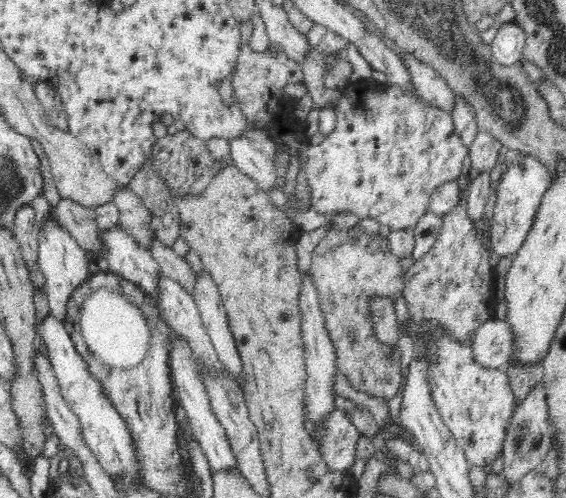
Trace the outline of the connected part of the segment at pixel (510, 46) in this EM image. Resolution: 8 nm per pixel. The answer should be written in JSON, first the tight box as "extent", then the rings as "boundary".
{"extent":[486,22,526,66],"boundary":[[[515,22],[496,27],[486,47],[496,62],[503,66],[515,65],[523,60],[526,34]]]}

